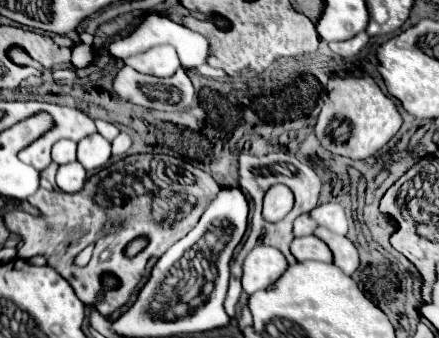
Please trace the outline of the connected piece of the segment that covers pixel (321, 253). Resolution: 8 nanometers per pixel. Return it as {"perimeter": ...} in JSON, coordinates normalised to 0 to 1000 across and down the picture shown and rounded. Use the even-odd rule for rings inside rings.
{"perimeter":[[[715,695],[702,701],[679,701],[665,713],[661,743],[670,749],[670,760],[679,772],[702,772],[702,766],[720,766],[720,772],[738,772],[738,778],[756,778],[756,743],[747,737],[747,725],[738,713],[729,713]]]}

